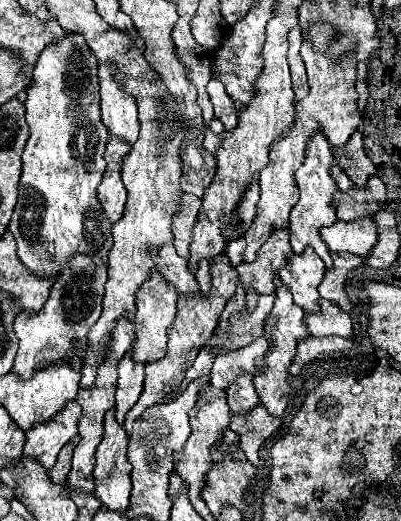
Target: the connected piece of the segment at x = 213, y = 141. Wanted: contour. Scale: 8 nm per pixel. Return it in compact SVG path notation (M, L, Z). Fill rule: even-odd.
M209 128L205 130L205 142L203 142L205 150L215 154L221 148L221 142L223 142L223 134L213 134Z

